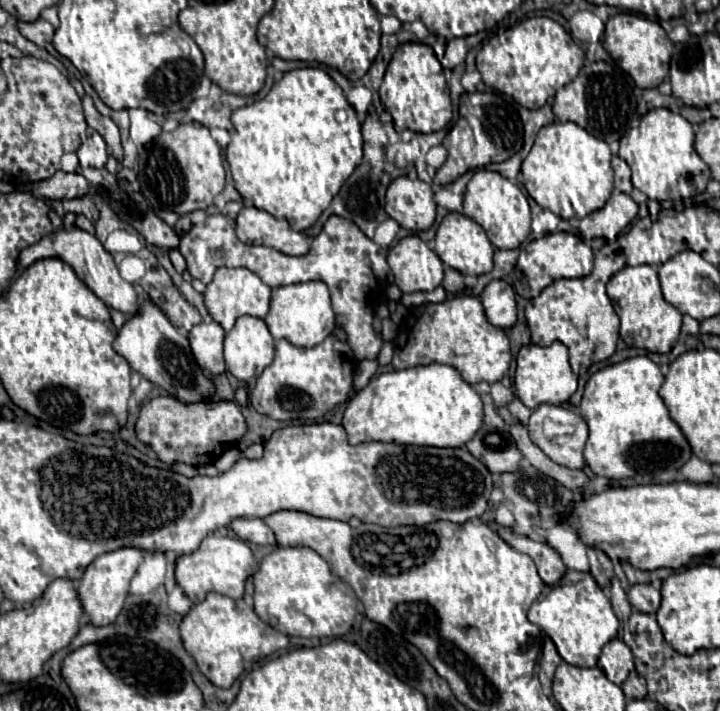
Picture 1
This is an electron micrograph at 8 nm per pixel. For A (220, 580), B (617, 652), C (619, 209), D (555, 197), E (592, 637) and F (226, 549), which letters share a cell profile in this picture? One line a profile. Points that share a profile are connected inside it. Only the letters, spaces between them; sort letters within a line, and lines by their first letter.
A F
B
C
D
E

